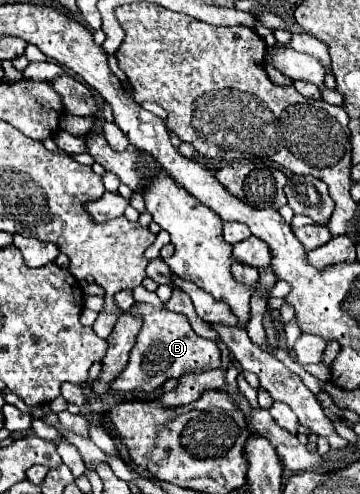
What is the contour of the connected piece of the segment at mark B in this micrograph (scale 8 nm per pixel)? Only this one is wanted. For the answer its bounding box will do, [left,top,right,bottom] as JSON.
[112,304,220,394]

